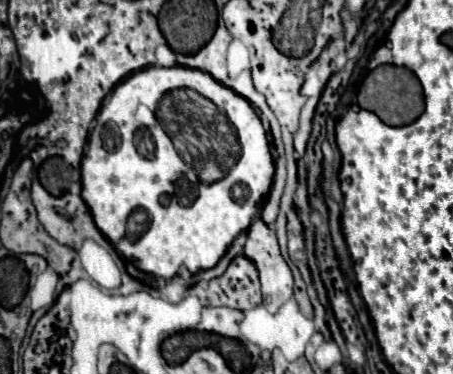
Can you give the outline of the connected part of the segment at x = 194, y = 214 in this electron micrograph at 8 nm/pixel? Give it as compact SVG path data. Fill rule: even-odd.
M149 66L149 68L143 68L143 70L139 70L139 72L135 72L135 74L131 74L129 78L125 78L121 84L117 84L115 86L115 90L107 96L107 100L105 100L105 104L103 104L103 108L99 110L99 114L97 114L97 122L95 122L95 128L91 130L91 134L89 134L89 142L87 142L87 150L85 150L85 156L83 156L83 162L81 162L81 180L83 180L83 200L87 202L87 206L89 206L89 210L93 208L93 220L95 220L95 224L97 224L97 228L103 232L103 236L121 252L121 256L125 256L127 260L133 260L133 264L141 270L141 272L147 272L147 274L153 274L153 276L161 276L161 278L173 278L177 272L179 272L179 268L181 266L185 266L191 274L195 274L195 272L199 272L199 270L207 270L207 268L213 268L217 262L219 262L219 258L227 252L227 248L231 246L231 242L241 234L241 232L245 232L247 228L249 228L249 224L253 222L253 218L257 216L257 212L259 212L259 198L263 200L265 198L265 194L269 192L269 186L271 186L271 180L273 180L273 172L275 172L275 166L273 166L273 156L271 156L271 152L269 152L269 140L267 140L267 134L265 134L265 130L263 130L263 126L261 126L261 120L255 116L255 112L253 112L253 108L251 108L251 104L245 100L245 98L241 98L239 94L235 94L233 90L229 90L229 88L225 88L225 86L221 86L217 80L213 80L209 74L205 74L205 72L201 72L201 70L193 70L193 68L183 68L183 66L173 66L173 68L161 68L161 66ZM139 104L143 104L143 106L147 106L147 108L151 108L153 112L155 112L155 118L157 118L157 122L163 126L163 130L165 130L165 134L171 138L171 142L173 142L173 148L177 150L177 154L181 156L181 160L185 162L185 166L189 166L193 172L195 172L195 182L183 182L181 186L179 186L179 176L181 176L181 172L175 172L175 166L171 166L169 164L169 160L161 160L161 158L165 158L165 156L159 156L159 158L155 158L155 148L157 148L157 132L161 130L161 126L159 128L145 128L141 122L137 122L137 118L135 118L135 114L137 114L137 108L139 108ZM227 156L239 156L237 158L237 162L229 168L227 166ZM197 180L199 180L199 186L203 184L203 196L197 196Z

